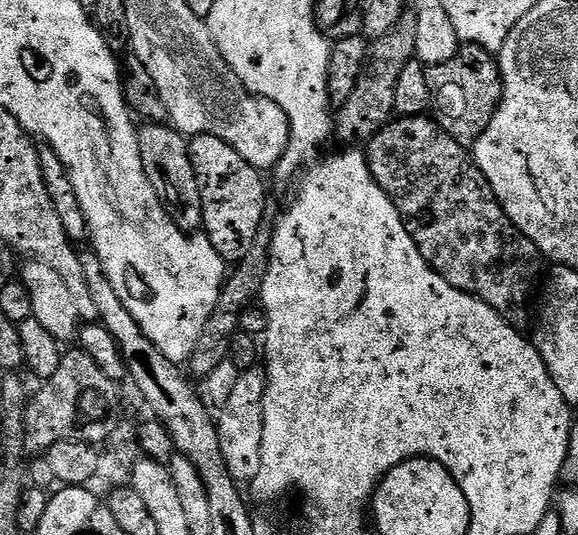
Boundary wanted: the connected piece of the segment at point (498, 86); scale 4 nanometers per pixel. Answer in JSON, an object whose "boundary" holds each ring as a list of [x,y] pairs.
{"boundary":[[[471,45],[461,46],[449,55],[452,55],[449,59],[426,70],[426,85],[430,85],[432,98],[431,110],[439,127],[446,129],[446,133],[450,133],[458,145],[472,149],[478,137],[486,133],[486,125],[490,125],[500,104],[504,92],[500,65],[493,52]]]}

